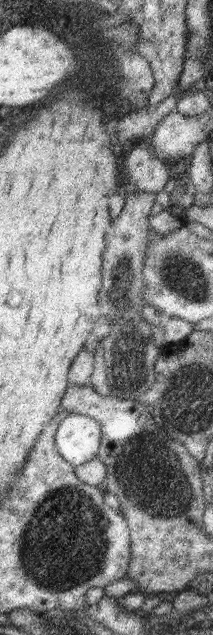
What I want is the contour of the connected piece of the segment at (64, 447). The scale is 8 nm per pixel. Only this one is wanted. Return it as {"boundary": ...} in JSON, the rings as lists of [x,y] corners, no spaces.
{"boundary":[[[73,413],[59,422],[54,435],[57,453],[73,467],[95,459],[100,441],[101,430],[97,421]]]}

